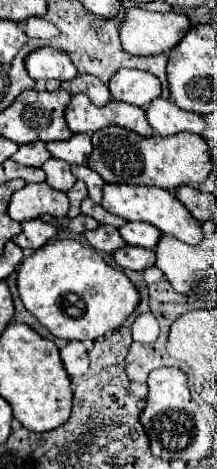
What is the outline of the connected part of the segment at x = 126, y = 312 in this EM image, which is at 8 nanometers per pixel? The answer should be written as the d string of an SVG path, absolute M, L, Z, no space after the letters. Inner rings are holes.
M55 240L33 252L17 272L17 288L25 308L57 338L65 340L97 340L107 332L113 332L133 314L141 302L139 290L117 268L111 268L91 246L83 246L75 240Z

